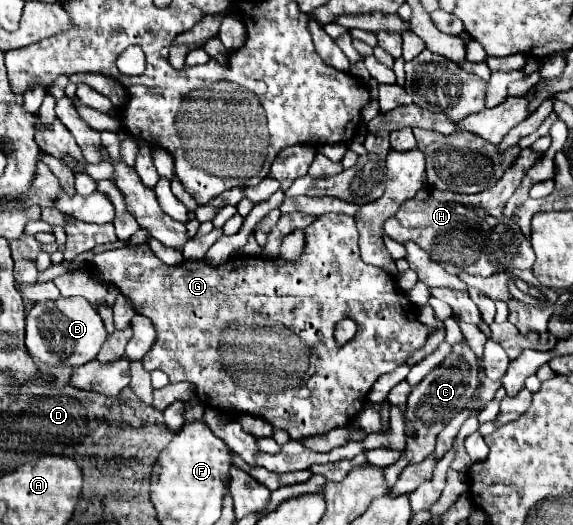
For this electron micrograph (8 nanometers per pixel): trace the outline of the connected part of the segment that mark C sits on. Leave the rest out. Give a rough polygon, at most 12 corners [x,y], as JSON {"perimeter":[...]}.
{"perimeter":[[466,339],[408,395],[402,457],[388,485],[434,451],[438,433],[472,399],[480,371]]}

